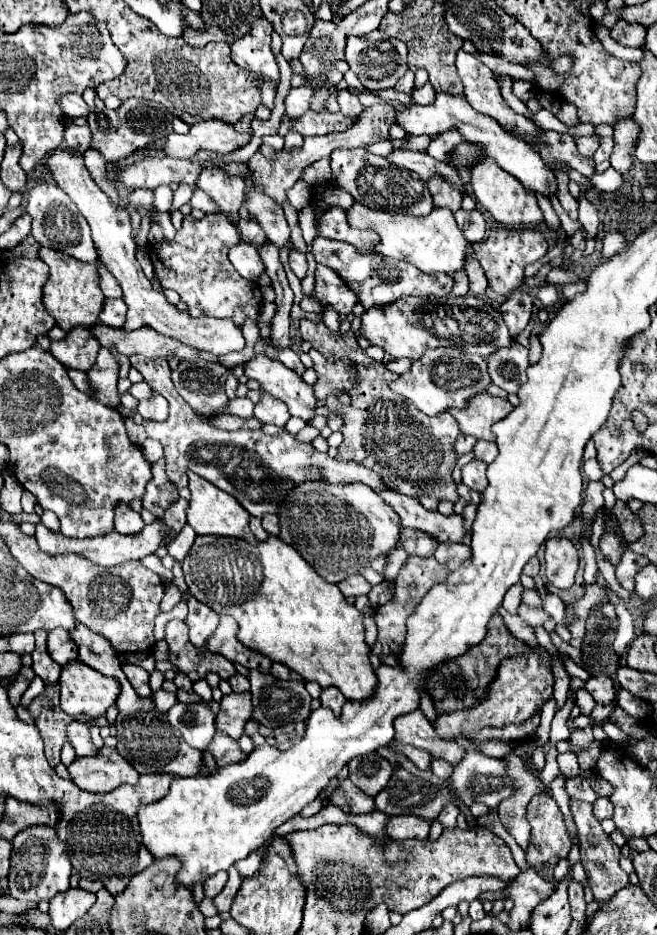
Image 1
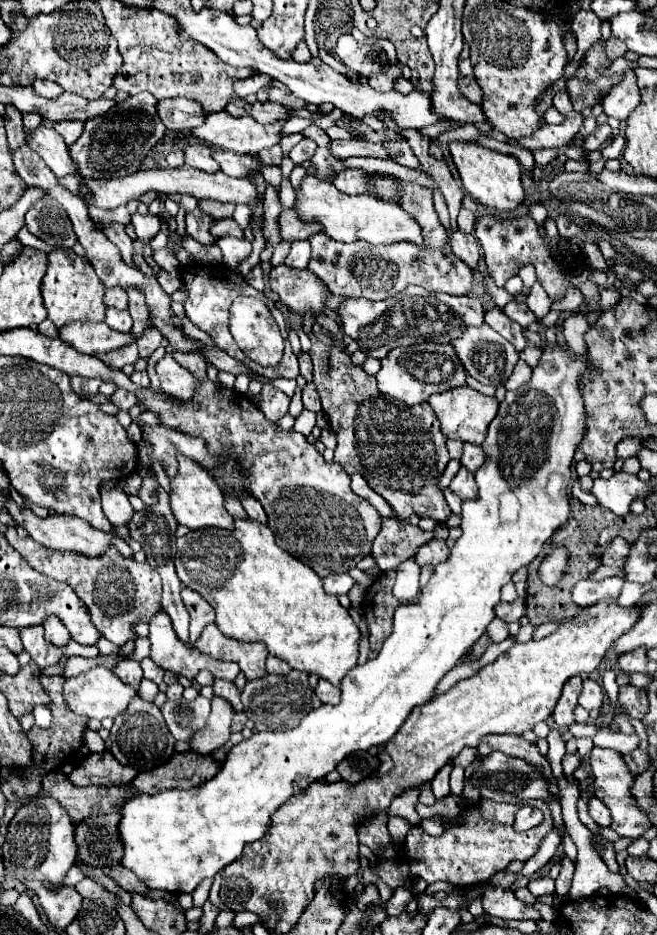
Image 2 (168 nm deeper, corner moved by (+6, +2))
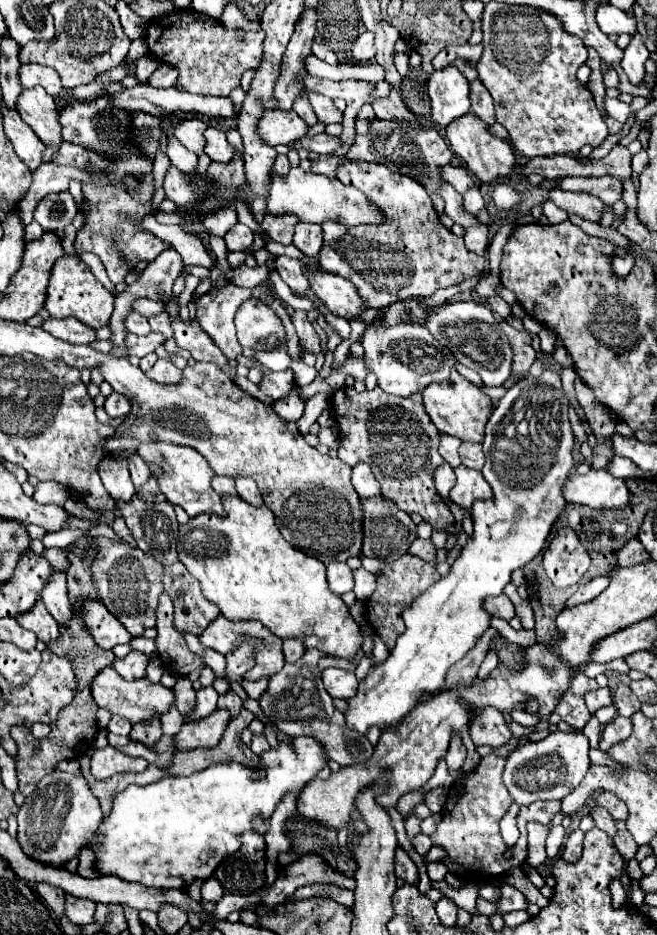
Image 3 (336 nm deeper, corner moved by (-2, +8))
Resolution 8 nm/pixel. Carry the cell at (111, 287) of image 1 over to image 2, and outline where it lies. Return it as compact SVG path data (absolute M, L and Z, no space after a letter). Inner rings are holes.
M105 289L105 305L109 307L117 307L117 309L127 309L127 293L125 289Z

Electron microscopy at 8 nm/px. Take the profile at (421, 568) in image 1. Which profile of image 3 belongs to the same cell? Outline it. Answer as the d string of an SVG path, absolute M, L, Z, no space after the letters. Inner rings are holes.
M405 553L397 561L386 563L384 569L377 573L377 589L373 591L373 595L367 601L367 619L369 619L369 623L375 625L377 635L389 647L389 651L393 649L395 639L405 631L405 623L401 619L403 609L407 609L409 603L413 603L418 596L440 578L441 576L433 563L427 563L419 557L409 557L409 553Z

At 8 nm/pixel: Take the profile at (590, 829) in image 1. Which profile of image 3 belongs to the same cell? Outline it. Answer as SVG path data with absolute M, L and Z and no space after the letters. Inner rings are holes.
M479 707L471 711L469 737L475 745L501 747L511 739L511 733L501 711L495 707Z

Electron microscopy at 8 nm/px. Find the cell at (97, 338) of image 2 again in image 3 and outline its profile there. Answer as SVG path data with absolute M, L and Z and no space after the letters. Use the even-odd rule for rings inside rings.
M49 317L43 321L41 329L61 341L71 343L71 345L89 345L95 341L95 331L89 329L87 325L81 325L81 321L77 321L77 319Z

